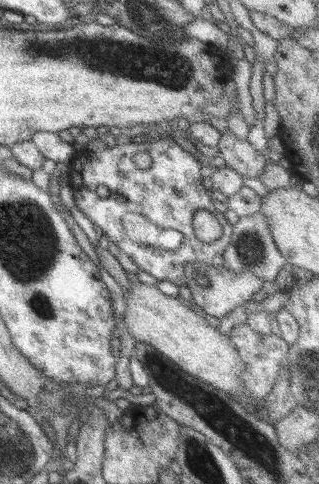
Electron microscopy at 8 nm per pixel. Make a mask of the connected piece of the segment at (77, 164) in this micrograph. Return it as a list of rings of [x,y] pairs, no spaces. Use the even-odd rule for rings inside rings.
[[[171,136],[151,140],[146,143],[134,143],[115,145],[103,150],[89,151],[87,148],[79,148],[74,157],[68,162],[68,182],[73,191],[73,201],[77,209],[85,214],[93,226],[98,226],[106,236],[108,242],[115,244],[128,258],[157,281],[166,280],[177,287],[186,285],[183,275],[183,267],[189,262],[200,262],[210,266],[223,266],[222,253],[225,251],[231,235],[231,225],[224,219],[223,213],[212,207],[212,199],[209,192],[204,190],[200,176],[202,164],[188,151],[183,150]],[[145,154],[148,156],[148,167],[140,169],[135,166],[134,156]],[[197,210],[211,212],[220,223],[221,235],[214,242],[202,244],[193,233],[191,216]],[[122,212],[138,212],[144,218],[148,218],[152,224],[159,227],[168,227],[177,230],[183,236],[182,242],[174,252],[164,252],[162,258],[138,258],[132,254],[136,244],[122,246],[120,238],[120,216]]]

